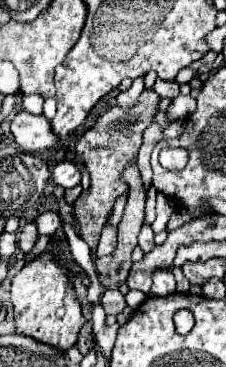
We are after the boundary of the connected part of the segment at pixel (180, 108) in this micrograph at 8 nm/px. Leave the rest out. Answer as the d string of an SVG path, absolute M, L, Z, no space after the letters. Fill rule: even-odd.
M179 95L167 109L169 119L183 120L196 110L196 100L190 95Z

